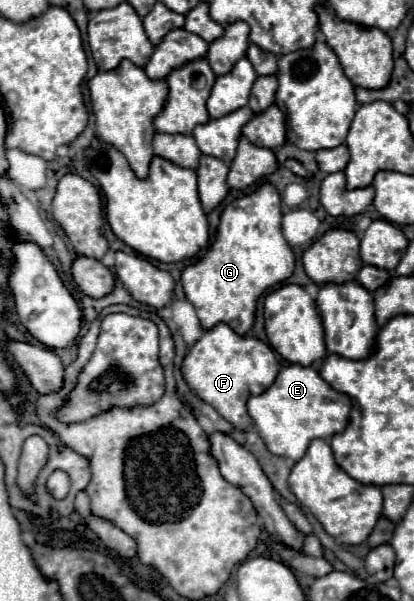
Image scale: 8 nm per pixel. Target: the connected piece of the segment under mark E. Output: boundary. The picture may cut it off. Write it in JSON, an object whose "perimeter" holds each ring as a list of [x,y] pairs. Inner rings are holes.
{"perimeter":[[[302,365],[280,369],[276,381],[264,393],[250,397],[246,407],[266,447],[274,455],[282,455],[292,461],[298,461],[306,453],[312,439],[330,439],[332,435],[342,433],[350,415],[350,399],[336,393],[314,367]]]}

